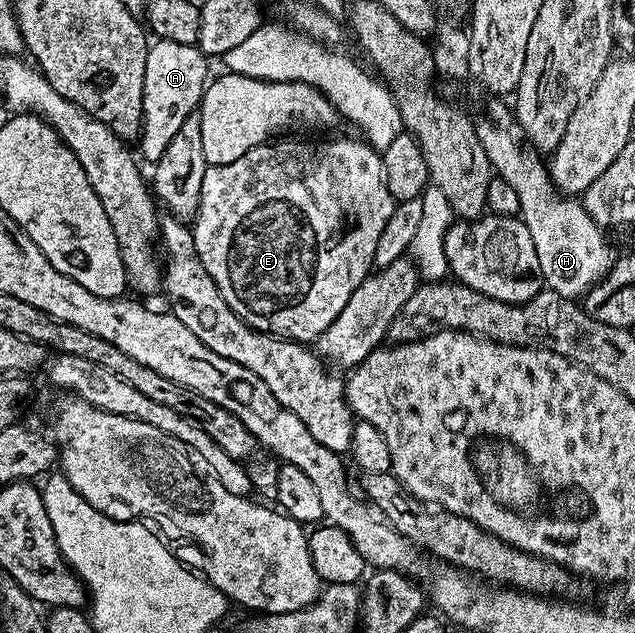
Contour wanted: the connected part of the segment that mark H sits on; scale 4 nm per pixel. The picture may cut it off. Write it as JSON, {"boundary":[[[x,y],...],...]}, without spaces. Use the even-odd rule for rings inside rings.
{"boundary":[[[498,107],[494,111],[494,119],[498,122],[498,127],[493,127],[490,123],[477,124],[478,136],[497,178],[508,181],[508,185],[512,185],[520,197],[520,218],[526,223],[528,231],[532,233],[532,240],[535,241],[545,286],[566,299],[581,300],[586,292],[591,291],[610,272],[610,266],[616,258],[615,252],[610,252],[610,247],[602,236],[605,235],[603,228],[592,221],[577,198],[559,197],[556,194],[549,166],[534,147],[520,138],[519,132],[512,126],[511,112],[507,108],[505,111]]]}

